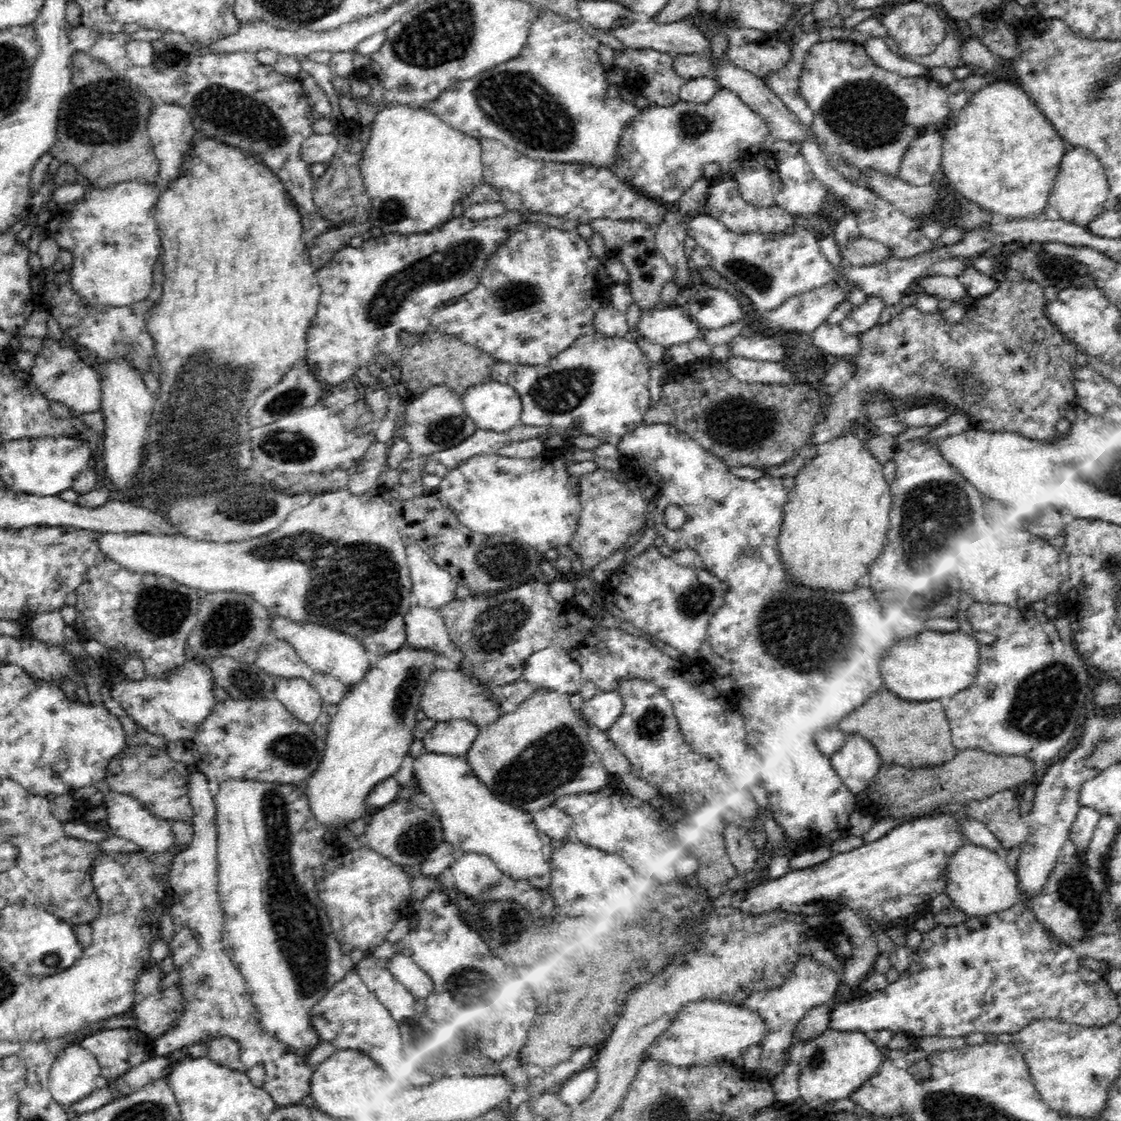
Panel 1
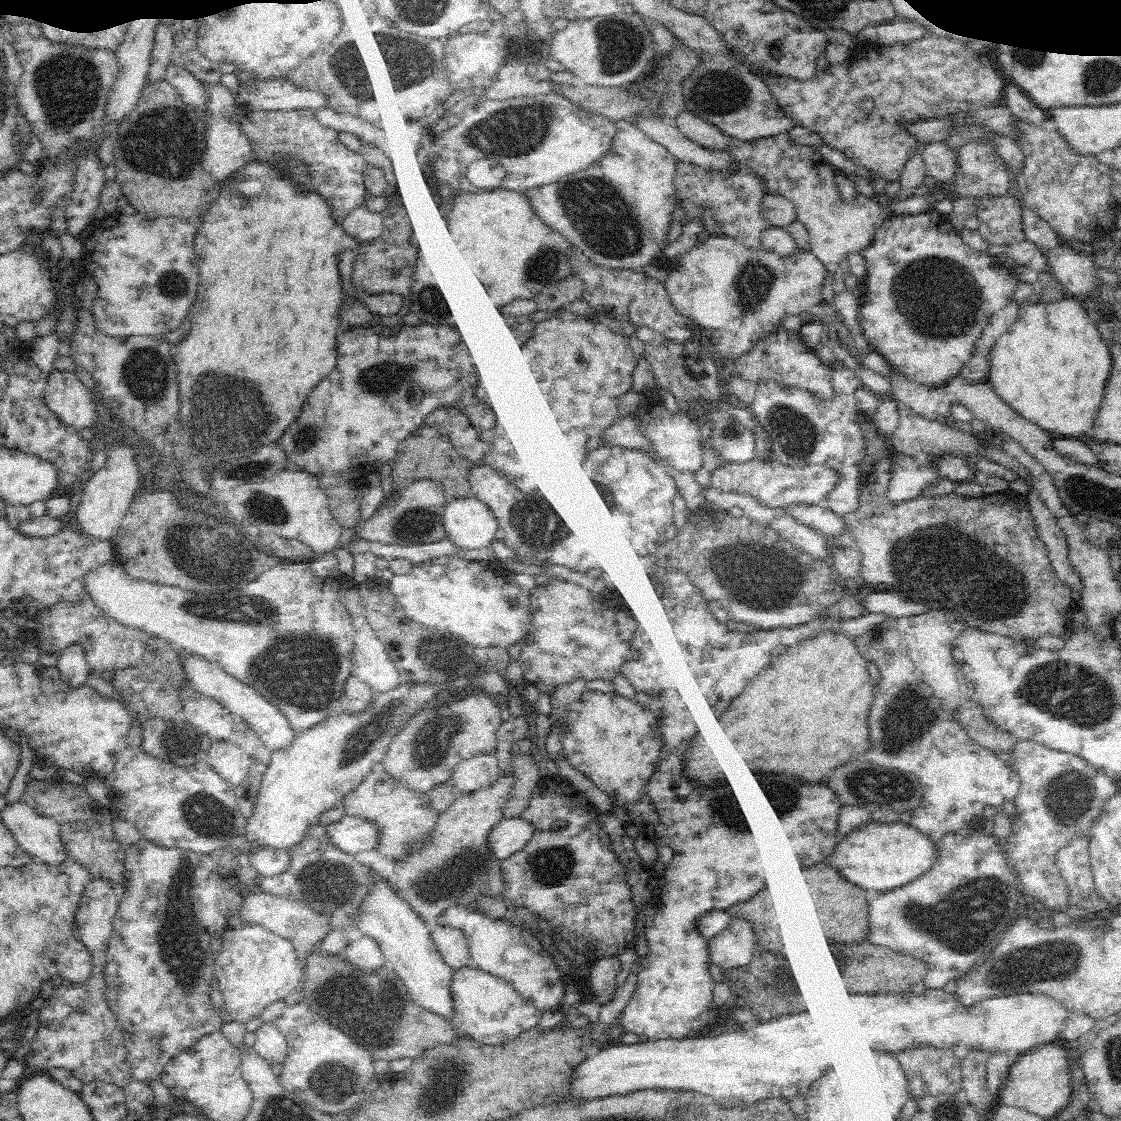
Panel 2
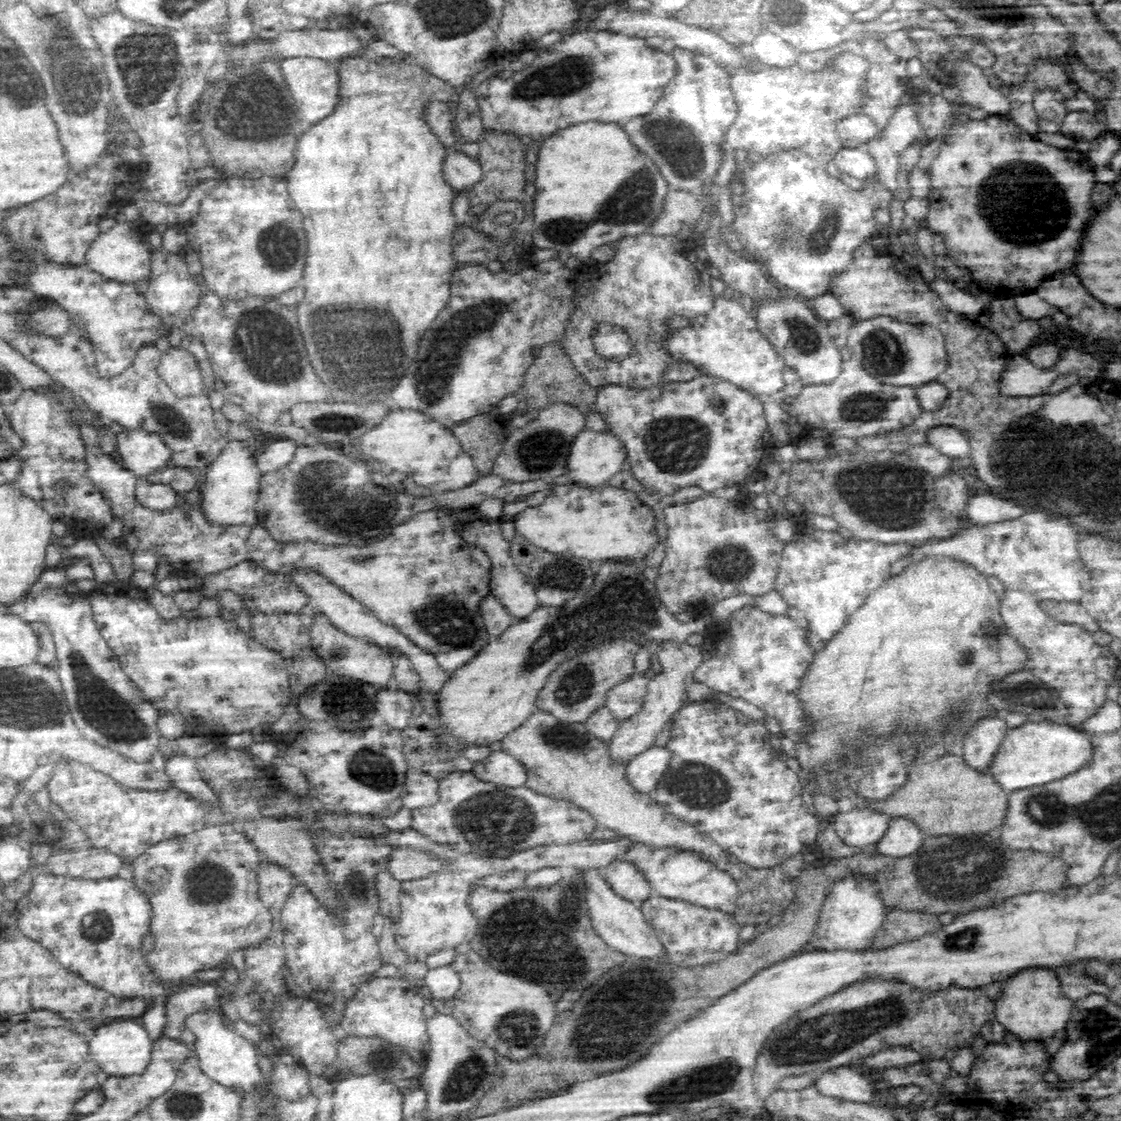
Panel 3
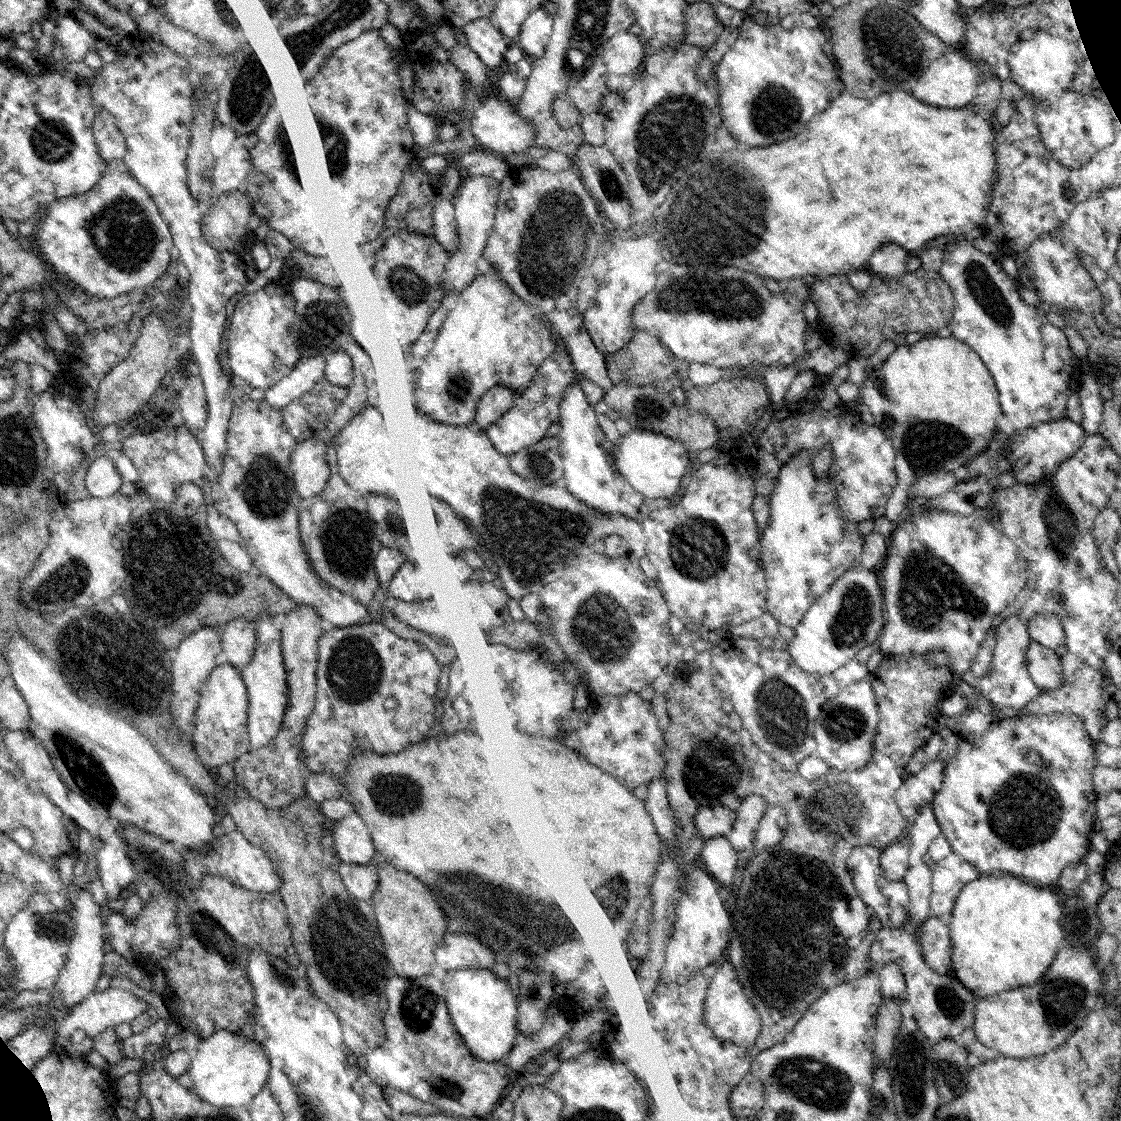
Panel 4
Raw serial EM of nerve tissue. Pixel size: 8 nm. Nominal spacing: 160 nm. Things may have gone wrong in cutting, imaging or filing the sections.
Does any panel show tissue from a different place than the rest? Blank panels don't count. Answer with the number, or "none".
none

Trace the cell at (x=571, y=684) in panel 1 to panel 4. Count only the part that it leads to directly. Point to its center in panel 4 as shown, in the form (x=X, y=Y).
(x=411, y=584)

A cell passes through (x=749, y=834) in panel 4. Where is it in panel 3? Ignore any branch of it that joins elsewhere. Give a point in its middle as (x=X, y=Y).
(x=926, y=457)

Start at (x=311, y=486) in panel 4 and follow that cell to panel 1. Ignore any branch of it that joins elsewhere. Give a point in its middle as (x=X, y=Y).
(x=456, y=736)

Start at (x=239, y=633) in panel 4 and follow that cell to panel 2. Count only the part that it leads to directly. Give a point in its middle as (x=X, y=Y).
(x=453, y=945)

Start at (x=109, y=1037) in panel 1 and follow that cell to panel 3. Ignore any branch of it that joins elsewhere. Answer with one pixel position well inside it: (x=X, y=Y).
(x=182, y=1003)

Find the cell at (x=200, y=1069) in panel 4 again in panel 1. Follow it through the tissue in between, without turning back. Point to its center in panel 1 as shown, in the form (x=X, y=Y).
(x=977, y=880)

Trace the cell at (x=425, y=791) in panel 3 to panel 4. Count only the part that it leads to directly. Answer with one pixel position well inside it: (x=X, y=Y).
(x=308, y=371)

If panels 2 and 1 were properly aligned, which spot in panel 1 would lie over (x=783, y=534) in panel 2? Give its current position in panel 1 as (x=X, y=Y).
(x=769, y=386)

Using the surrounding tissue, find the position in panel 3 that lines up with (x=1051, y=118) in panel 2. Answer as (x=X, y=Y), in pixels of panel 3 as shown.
(x=1114, y=6)

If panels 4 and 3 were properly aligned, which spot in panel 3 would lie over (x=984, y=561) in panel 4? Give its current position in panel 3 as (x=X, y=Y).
(x=770, y=177)

